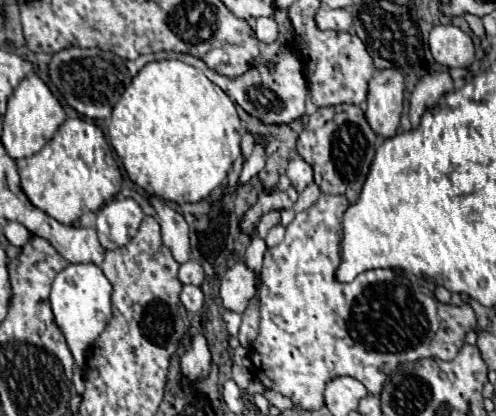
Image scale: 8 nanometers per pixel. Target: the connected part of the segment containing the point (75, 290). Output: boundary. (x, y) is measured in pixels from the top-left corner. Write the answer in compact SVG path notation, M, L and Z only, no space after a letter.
M82 263L82 265L68 265L58 273L52 285L50 293L50 303L54 311L54 319L64 333L68 347L76 359L78 367L84 367L86 363L86 353L92 349L94 339L104 331L108 325L112 313L110 313L110 295L112 295L112 285L104 277L102 269L94 263Z

